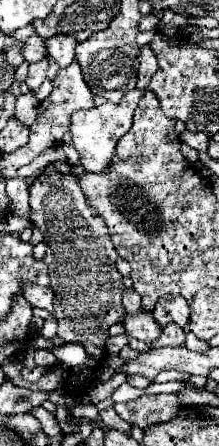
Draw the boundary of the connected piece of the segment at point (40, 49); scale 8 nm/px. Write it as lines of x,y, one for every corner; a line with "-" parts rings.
32,34
26,44
24,44
24,58
26,62
38,62
46,56
46,44
44,38
40,38
38,34

